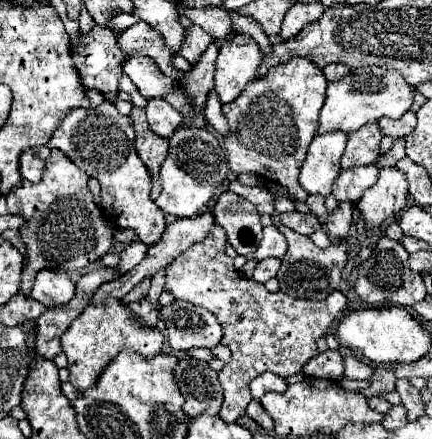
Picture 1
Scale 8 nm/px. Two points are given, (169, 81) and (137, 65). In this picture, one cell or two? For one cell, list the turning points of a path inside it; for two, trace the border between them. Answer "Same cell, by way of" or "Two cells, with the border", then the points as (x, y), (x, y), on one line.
Same cell, by way of (152, 81)

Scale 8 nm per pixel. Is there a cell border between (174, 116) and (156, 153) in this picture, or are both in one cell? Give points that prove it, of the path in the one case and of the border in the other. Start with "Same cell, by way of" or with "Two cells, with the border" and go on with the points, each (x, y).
Two cells, with the border (146, 108), (146, 117), (150, 129), (153, 132), (155, 132), (155, 134), (158, 134), (159, 136), (162, 136), (163, 138), (167, 139)

